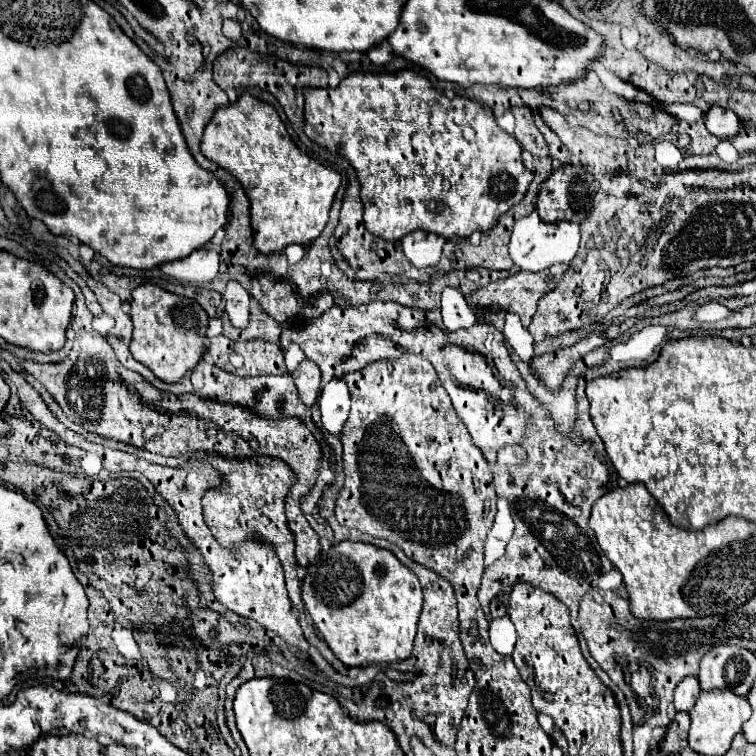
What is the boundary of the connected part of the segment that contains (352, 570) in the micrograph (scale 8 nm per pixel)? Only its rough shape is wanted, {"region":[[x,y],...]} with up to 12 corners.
{"region":[[342,541],[310,561],[302,601],[346,667],[412,653],[418,577]]}

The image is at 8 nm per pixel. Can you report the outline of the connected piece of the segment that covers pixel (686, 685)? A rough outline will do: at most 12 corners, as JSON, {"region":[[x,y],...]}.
{"region":[[686,677],[674,689],[676,711],[690,711],[700,695],[696,677]]}

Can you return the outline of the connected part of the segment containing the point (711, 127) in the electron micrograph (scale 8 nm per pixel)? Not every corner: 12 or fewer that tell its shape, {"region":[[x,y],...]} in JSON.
{"region":[[712,105],[704,115],[706,129],[728,139],[740,131],[734,111]]}

